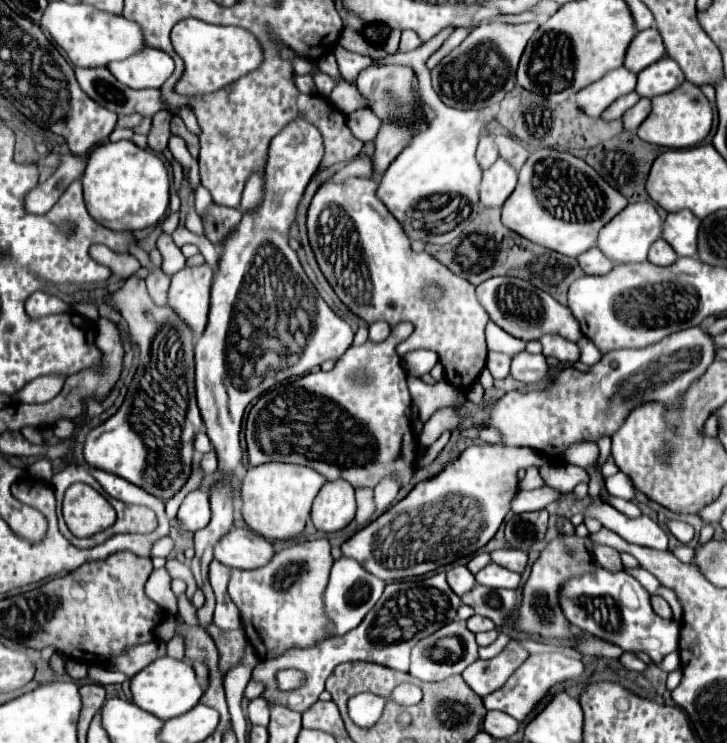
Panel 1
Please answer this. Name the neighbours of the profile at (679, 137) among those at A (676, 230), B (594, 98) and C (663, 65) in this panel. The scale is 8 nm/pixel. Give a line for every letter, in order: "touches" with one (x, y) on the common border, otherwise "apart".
A: apart
B: apart
C: touches (669, 91)

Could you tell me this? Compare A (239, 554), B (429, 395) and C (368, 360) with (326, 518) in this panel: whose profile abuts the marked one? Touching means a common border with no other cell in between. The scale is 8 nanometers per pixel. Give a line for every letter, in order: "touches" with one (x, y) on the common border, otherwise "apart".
A: apart
B: apart
C: touches (345, 480)

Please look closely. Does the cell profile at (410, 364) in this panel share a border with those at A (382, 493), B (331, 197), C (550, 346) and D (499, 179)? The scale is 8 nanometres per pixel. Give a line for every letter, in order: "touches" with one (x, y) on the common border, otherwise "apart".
A: apart
B: touches (424, 348)
C: apart
D: apart

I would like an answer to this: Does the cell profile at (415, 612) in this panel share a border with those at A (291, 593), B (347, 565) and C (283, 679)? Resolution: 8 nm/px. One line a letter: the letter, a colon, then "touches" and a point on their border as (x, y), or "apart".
A: touches (294, 646)
B: touches (364, 616)
C: touches (294, 687)

